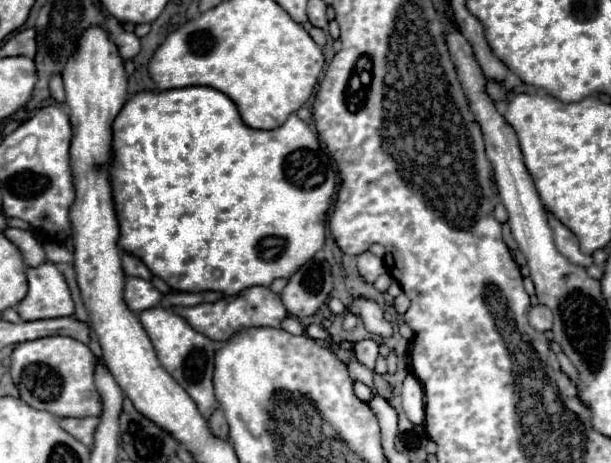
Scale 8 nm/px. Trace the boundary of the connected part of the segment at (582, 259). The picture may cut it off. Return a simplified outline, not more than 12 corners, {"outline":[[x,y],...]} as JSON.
{"outline":[[553,215],[551,229],[563,257],[575,265],[589,267],[591,255],[579,251],[575,235]]}

